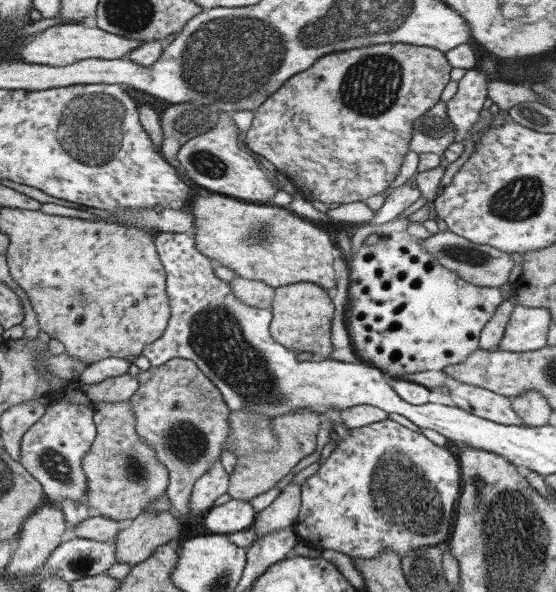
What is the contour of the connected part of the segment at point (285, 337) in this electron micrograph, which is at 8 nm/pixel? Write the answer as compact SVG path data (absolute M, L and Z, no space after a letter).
M313 282L278 286L272 293L269 306L272 317L268 326L271 338L293 352L309 352L318 360L331 359L334 351L330 331L334 315L331 294Z

